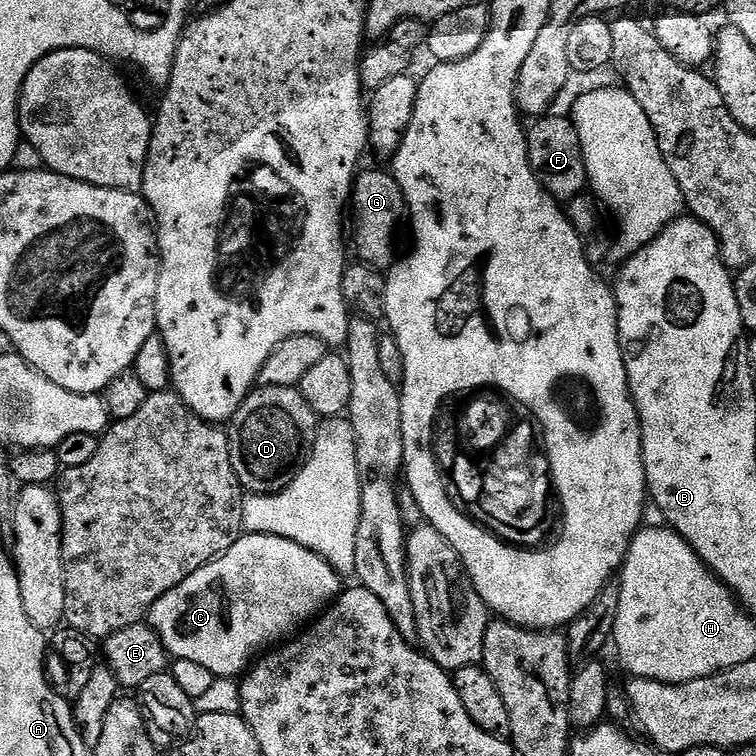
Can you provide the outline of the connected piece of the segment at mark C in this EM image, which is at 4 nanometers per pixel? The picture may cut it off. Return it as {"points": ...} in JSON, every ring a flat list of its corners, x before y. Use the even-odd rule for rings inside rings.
{"points":[[244,534,241,535,239,540,234,542,234,546,230,546,230,550,226,550,221,556,217,556,216,559,210,561,206,566,194,570,194,574,190,574,190,578,186,578,186,582,174,586,174,590,166,590,166,594,162,594,162,598,158,598,158,602,152,604,146,620,150,627,156,631,158,638,162,638,162,642,168,647,169,657,177,660,186,659,187,661,198,662,199,665,206,666,215,678,236,678,257,659,258,654,263,653,265,649,275,645,277,642,287,641,293,633,303,629,309,621,319,617,320,613,340,595,341,591,342,577,340,573,335,572,319,554,310,551,306,546,302,546,298,542,287,540,281,536]]}

